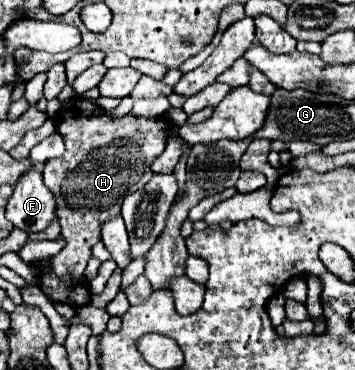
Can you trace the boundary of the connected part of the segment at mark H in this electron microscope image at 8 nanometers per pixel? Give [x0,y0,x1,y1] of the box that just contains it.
[40,96,170,308]

